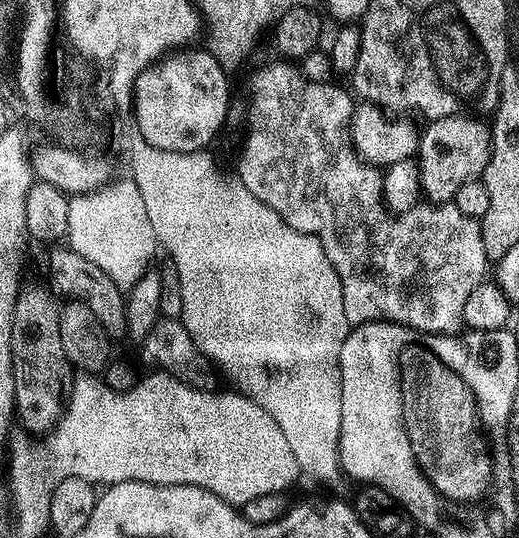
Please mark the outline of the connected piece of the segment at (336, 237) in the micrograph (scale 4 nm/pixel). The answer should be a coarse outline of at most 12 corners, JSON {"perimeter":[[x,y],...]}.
{"perimeter":[[249,82],[236,177],[313,234],[349,323],[456,335],[480,221],[393,222],[354,95]]}

